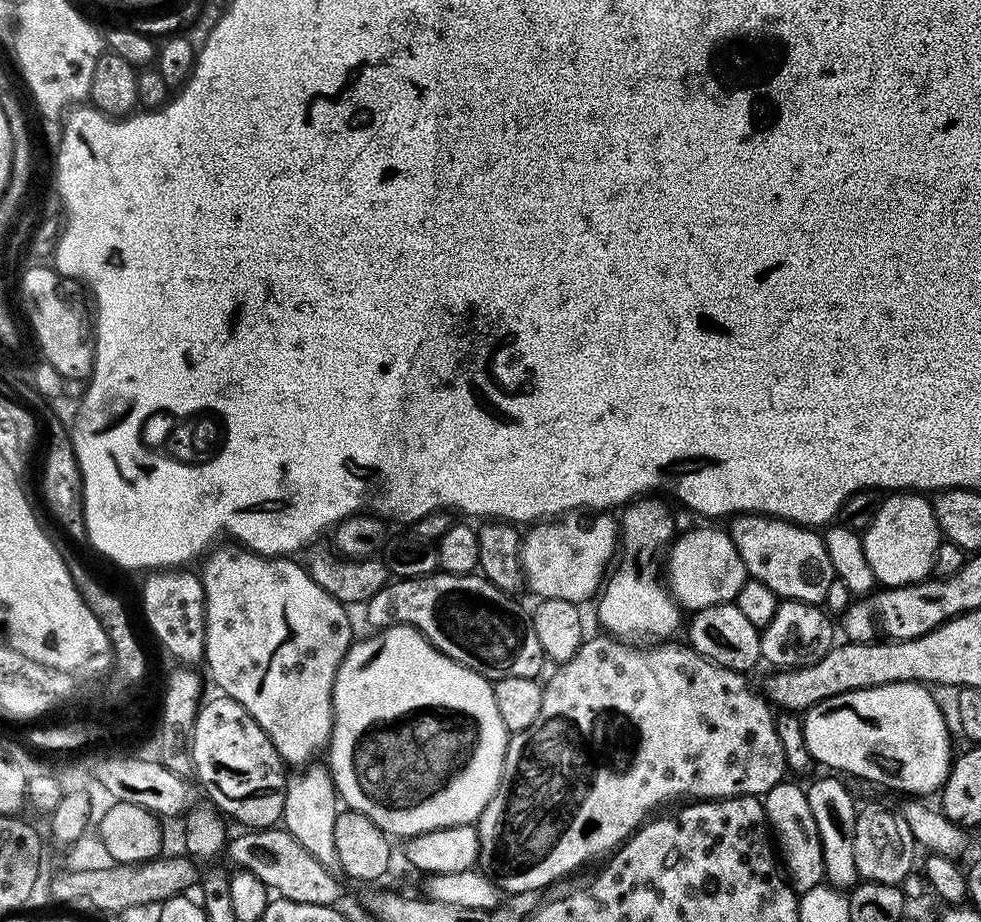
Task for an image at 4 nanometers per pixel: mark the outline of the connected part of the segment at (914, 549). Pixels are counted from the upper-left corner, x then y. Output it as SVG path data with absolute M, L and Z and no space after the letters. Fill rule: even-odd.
M900 490L888 494L880 501L874 522L864 533L866 562L881 585L900 588L903 584L917 584L933 571L935 552L942 541L936 525L932 500L927 495L912 490Z

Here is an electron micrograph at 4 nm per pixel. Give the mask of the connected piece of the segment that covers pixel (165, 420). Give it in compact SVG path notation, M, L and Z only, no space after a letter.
M152 408L152 412L140 420L136 440L140 440L140 448L144 448L148 456L156 456L156 460L172 460L172 464L180 464L180 468L205 468L220 460L224 448L228 448L228 420L224 420L220 408L192 408L188 412Z

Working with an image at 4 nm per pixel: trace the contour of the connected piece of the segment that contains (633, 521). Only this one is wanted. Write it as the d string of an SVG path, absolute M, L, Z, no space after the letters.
M649 494L625 505L618 516L618 540L622 545L624 561L620 565L617 563L616 573L614 568L605 579L595 604L596 616L604 627L601 629L607 635L625 642L644 642L649 638L664 642L675 637L672 635L682 628L682 609L662 583L661 565L660 568L656 565L656 559L665 555L666 549L678 535L676 516L668 509L667 503L667 499Z

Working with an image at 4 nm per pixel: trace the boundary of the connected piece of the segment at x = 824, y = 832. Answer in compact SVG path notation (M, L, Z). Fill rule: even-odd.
M826 775L828 776L814 781L812 785L807 785L808 802L810 811L814 816L814 823L817 826L818 838L821 840L824 880L833 888L848 890L858 880L852 845L858 804L852 801L852 796L842 781L835 780L837 778L835 775Z

